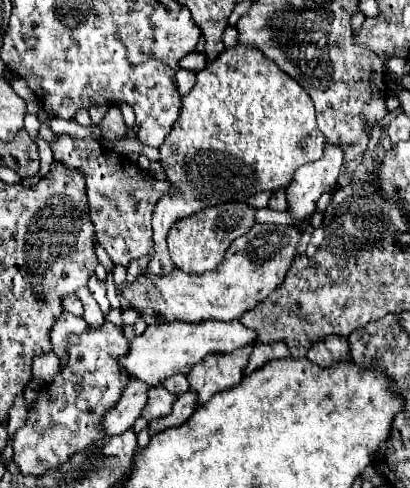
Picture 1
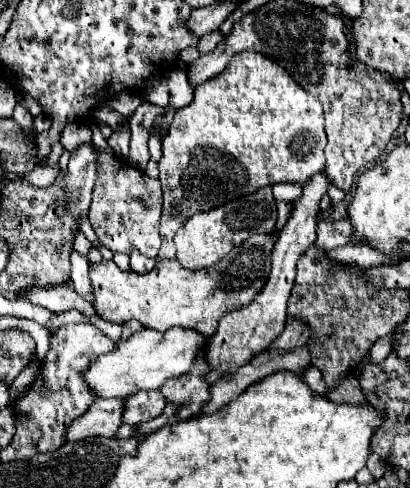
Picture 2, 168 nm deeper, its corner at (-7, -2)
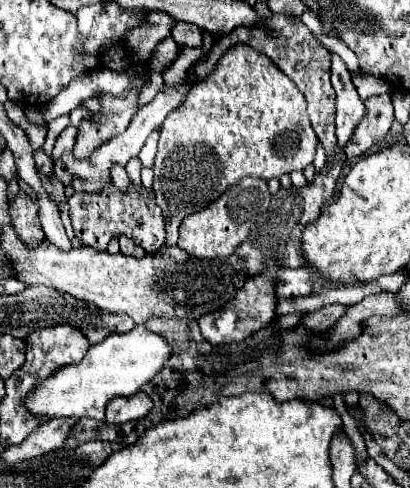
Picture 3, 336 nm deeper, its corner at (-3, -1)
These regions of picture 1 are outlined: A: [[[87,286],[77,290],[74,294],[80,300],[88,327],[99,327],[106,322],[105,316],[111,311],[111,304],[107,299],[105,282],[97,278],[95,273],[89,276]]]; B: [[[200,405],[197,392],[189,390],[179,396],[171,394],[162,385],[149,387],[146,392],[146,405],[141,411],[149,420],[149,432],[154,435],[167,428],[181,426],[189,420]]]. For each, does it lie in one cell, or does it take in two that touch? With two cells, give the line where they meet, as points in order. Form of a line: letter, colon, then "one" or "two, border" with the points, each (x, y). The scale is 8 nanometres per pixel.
A: two, border (87, 286), (90, 295), (104, 316)
B: two, border (178, 396), (172, 403), (168, 413), (163, 417), (155, 417), (149, 422)

